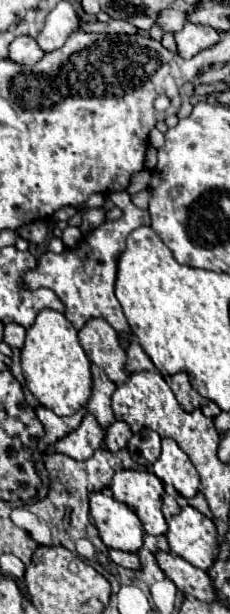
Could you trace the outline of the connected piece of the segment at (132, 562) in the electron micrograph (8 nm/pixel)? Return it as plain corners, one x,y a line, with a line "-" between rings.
110,548
110,550
108,550
108,556
110,556
112,562
116,562
116,564
120,564
120,566
124,566
124,568
130,568
130,570
138,570
138,568
140,568
140,560
138,560
138,556
132,554
132,552
124,552
124,550
114,550
114,548

